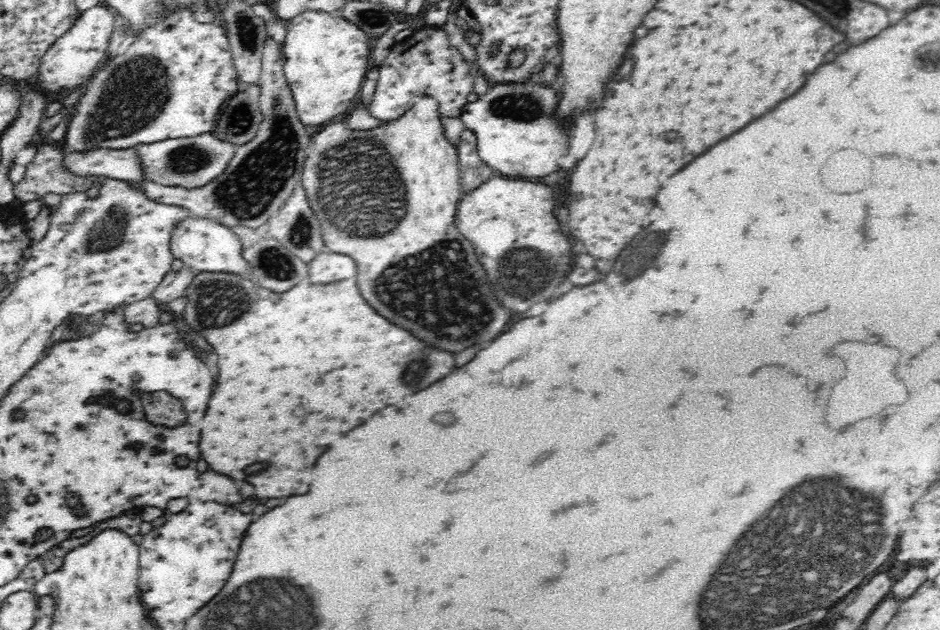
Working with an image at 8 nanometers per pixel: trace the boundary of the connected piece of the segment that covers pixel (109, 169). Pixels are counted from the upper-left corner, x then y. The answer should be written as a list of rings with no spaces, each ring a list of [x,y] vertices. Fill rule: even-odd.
[[[137,146],[99,148],[86,154],[70,153],[65,156],[65,165],[68,170],[80,177],[105,176],[109,180],[128,181],[134,184],[149,180]]]

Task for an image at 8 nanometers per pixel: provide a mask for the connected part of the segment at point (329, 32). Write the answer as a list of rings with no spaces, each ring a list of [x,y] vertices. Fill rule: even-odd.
[[[311,6],[302,8],[302,10],[300,10],[296,16],[292,16],[286,28],[286,40],[283,42],[283,55],[285,56],[286,66],[283,69],[284,72],[286,72],[288,82],[290,82],[290,85],[293,88],[296,106],[302,122],[308,126],[320,125],[324,124],[324,122],[333,120],[337,116],[344,116],[345,114],[349,113],[350,110],[352,110],[357,104],[362,83],[364,83],[367,79],[368,71],[372,67],[372,57],[370,57],[370,54],[372,54],[373,51],[374,38],[371,36],[371,34],[369,34],[369,32],[366,32],[360,24],[356,24],[353,22],[353,20],[348,20],[343,14],[328,12],[327,10],[322,10],[321,8],[312,8]]]

